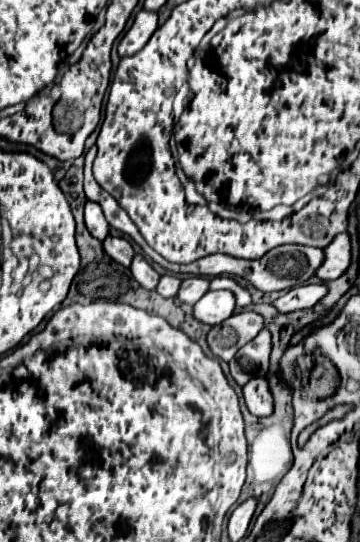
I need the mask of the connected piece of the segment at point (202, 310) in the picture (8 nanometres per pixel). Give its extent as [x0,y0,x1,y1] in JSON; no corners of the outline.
[194,291,236,325]

